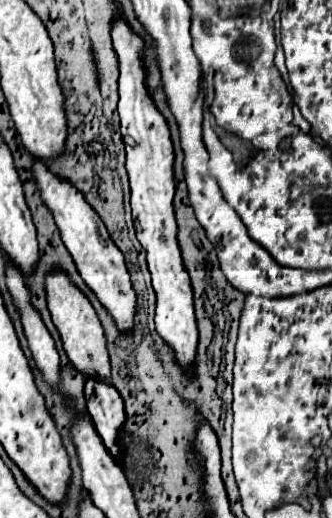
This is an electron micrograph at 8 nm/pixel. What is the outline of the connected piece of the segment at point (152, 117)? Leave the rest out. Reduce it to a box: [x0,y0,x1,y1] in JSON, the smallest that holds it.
[112,18,198,374]

